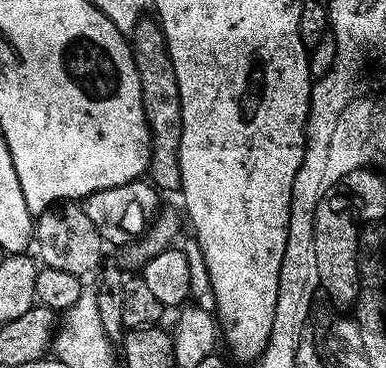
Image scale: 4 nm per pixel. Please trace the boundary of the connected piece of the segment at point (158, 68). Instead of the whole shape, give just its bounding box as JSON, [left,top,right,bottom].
[132,20,182,191]

